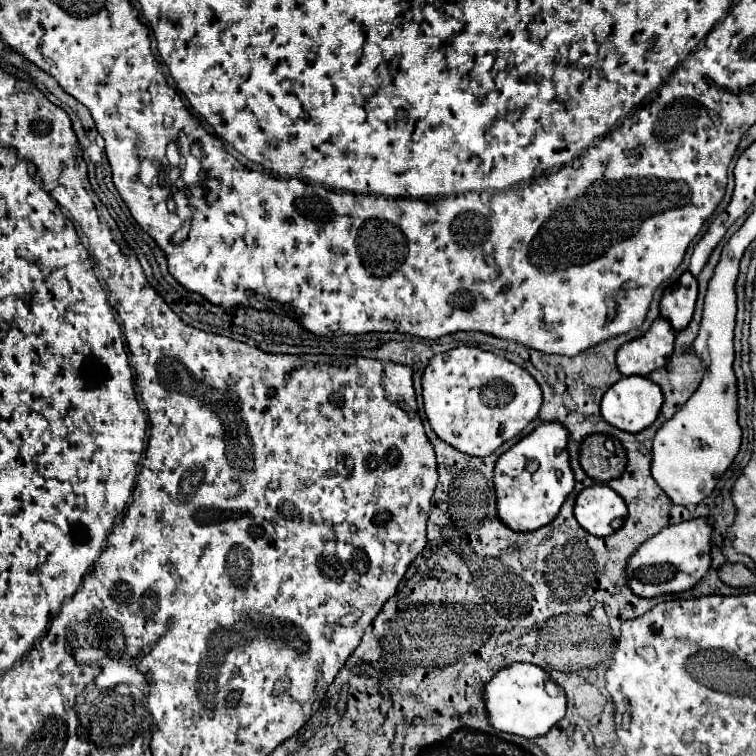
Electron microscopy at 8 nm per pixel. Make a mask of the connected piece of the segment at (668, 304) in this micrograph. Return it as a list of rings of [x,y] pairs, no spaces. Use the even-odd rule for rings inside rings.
[[[686,271],[674,285],[664,291],[660,301],[660,315],[670,321],[670,325],[680,331],[688,325],[694,313],[694,305],[698,299],[698,281]]]

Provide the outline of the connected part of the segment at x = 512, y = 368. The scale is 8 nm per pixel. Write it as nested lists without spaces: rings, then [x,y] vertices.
[[[468,345],[434,355],[424,371],[422,389],[424,411],[434,433],[456,449],[476,457],[486,457],[504,441],[516,437],[538,417],[542,405],[542,389],[526,369],[500,355]]]

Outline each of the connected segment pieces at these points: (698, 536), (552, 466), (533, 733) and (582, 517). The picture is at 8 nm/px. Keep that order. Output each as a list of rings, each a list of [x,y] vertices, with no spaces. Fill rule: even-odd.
[[[698,517],[690,521],[682,521],[678,525],[670,525],[650,537],[628,563],[628,585],[640,597],[658,597],[666,593],[682,593],[690,591],[712,565],[710,549],[712,549],[712,525],[708,517]]]
[[[560,421],[542,423],[498,459],[494,469],[494,487],[498,517],[504,521],[504,525],[518,531],[534,531],[548,525],[558,515],[562,503],[572,493],[576,483],[568,459],[568,441],[570,431]],[[528,461],[538,463],[534,473],[526,469]]]
[[[512,663],[506,669],[500,669],[488,681],[488,687],[484,687],[484,699],[492,727],[528,739],[546,735],[566,715],[566,695],[562,689],[550,683],[554,683],[552,677],[542,667],[532,663]]]
[[[596,483],[578,495],[574,515],[588,533],[606,537],[614,533],[610,523],[614,519],[624,519],[628,515],[628,507],[624,499],[606,483]]]

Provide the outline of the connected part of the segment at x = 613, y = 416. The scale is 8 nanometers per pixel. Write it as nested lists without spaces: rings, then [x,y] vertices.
[[[638,375],[636,377],[622,377],[618,383],[614,383],[604,393],[604,397],[602,397],[602,417],[610,425],[614,425],[622,431],[640,433],[656,421],[656,417],[660,415],[662,403],[664,403],[662,389],[654,381],[648,381],[648,377],[638,377]]]

